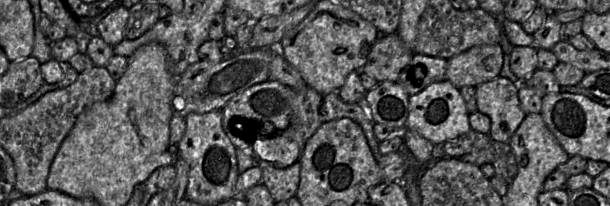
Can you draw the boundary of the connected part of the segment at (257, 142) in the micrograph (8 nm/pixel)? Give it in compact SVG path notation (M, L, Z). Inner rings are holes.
M309 86L293 89L292 115L289 126L273 136L254 139L252 148L256 161L267 162L277 167L288 167L299 161L306 142L322 124L319 118L319 107L322 99L323 95Z

